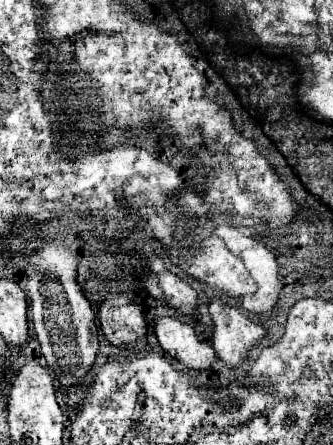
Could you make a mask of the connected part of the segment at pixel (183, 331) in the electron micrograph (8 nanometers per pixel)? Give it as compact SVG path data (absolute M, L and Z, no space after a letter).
M158 318L154 330L162 350L184 364L188 370L204 372L216 360L214 348L210 344L202 344L196 338L194 328L176 318Z

